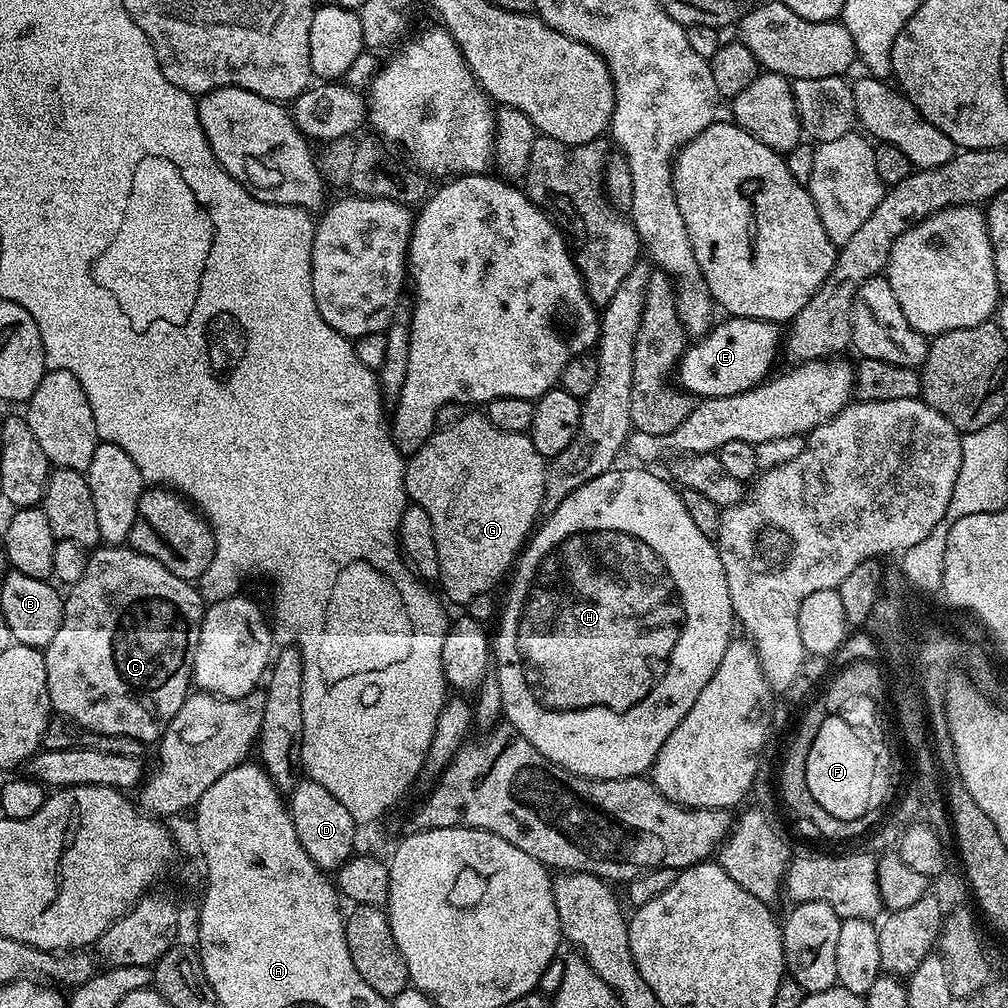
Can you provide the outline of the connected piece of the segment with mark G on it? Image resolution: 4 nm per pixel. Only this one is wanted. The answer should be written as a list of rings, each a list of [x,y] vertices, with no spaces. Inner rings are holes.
[[[468,410],[465,412],[468,413],[465,416],[458,417],[453,424],[446,425],[444,429],[441,427],[439,430],[433,431],[429,440],[414,455],[407,457],[404,469],[404,491],[407,492],[409,501],[418,505],[422,510],[426,510],[426,514],[430,514],[430,522],[434,526],[434,542],[438,546],[438,566],[440,567],[439,587],[444,587],[445,593],[443,592],[443,595],[445,597],[448,595],[456,604],[468,604],[471,600],[476,600],[479,596],[486,595],[504,575],[507,577],[513,571],[518,555],[525,547],[526,541],[541,517],[540,507],[544,501],[546,474],[549,466],[549,461],[546,457],[538,454],[531,435],[523,432],[498,430],[498,426],[491,424],[483,411]]]

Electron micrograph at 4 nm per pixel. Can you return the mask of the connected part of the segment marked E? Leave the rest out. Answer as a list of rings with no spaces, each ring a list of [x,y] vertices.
[[[733,316],[724,318],[719,324],[720,321],[709,328],[708,335],[699,337],[693,348],[692,345],[685,347],[684,355],[680,357],[679,387],[696,398],[733,396],[763,384],[773,371],[771,368],[776,355],[782,352],[782,328],[779,323]]]

